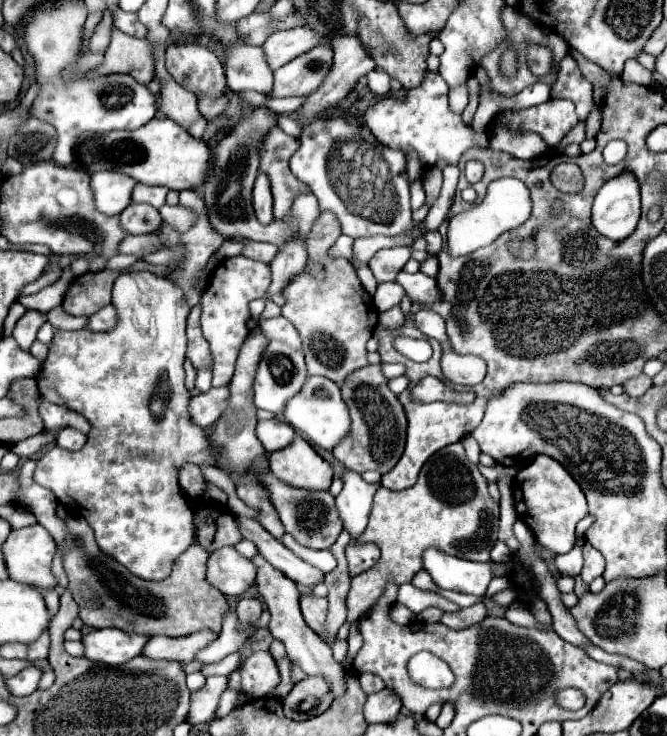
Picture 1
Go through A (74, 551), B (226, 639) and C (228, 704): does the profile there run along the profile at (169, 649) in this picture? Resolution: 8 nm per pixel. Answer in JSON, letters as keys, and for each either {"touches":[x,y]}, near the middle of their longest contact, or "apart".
{"A":{"touches":[185,635]},"B":{"touches":[206,647]},"C":"apart"}

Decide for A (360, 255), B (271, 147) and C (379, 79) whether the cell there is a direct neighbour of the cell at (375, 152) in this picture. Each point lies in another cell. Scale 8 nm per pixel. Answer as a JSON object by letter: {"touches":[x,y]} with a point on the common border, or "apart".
{"A":{"touches":[383,235]},"B":{"touches":[292,172]},"C":"apart"}

